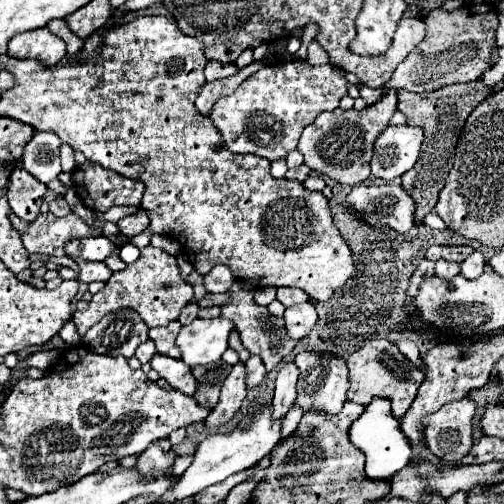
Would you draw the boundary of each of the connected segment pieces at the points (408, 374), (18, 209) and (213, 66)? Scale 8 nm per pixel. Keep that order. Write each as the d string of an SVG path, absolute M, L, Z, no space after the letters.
M369 340L365 342L363 348L359 348L357 352L353 352L347 360L347 368L349 368L349 390L347 390L347 400L357 402L357 404L371 404L373 398L387 398L391 402L391 412L395 414L395 418L403 416L411 402L417 396L417 390L423 382L423 372L419 368L413 368L403 354L399 352L399 348L389 342L389 340Z
M17 164L7 186L7 200L11 210L21 220L33 222L41 212L45 190L45 184L39 184L31 174L27 174L27 170L23 170L21 164Z
M209 62L205 68L205 76L209 82L221 80L225 76L233 76L235 72L239 72L239 68L235 64L221 64L221 62Z

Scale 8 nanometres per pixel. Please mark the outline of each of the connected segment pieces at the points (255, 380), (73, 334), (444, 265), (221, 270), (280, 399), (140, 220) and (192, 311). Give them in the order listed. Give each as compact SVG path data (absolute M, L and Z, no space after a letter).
M251 356L251 358L245 362L245 368L247 368L247 388L255 388L257 384L261 384L261 380L263 380L265 374L267 374L261 358L257 358L257 356Z
M69 320L65 326L63 326L63 330L59 332L59 336L65 340L65 344L71 344L71 346L77 346L79 344L79 334L77 334L77 328L75 328L75 324Z
M439 260L437 262L437 268L435 268L435 276L439 278L453 278L457 276L461 270L461 264L459 262L447 262L447 260Z
M215 266L215 270L211 270L205 276L205 288L211 294L227 292L233 282L235 282L235 278L233 278L233 274L231 274L231 270L227 266Z
M283 362L275 380L275 396L273 396L273 414L275 418L285 418L297 398L297 366L293 362Z
M139 210L139 214L135 214L135 216L125 216L123 220L119 220L117 222L117 228L119 228L119 232L123 234L123 236L137 236L137 234L141 234L145 228L147 228L147 224L149 224L149 216L147 216L147 212L145 210Z
M189 302L183 310L181 310L181 316L179 316L179 322L185 326L185 324L191 324L199 314L199 304L197 302Z

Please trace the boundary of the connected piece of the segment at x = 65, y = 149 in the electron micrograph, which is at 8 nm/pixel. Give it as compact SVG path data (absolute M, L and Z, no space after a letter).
M63 144L61 146L61 162L63 162L63 170L65 172L73 172L75 170L75 160L73 160L73 148Z

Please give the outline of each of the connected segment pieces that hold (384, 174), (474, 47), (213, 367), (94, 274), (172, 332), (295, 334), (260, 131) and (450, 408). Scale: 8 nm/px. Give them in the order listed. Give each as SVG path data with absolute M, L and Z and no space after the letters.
M387 126L375 140L371 174L381 180L393 180L411 170L419 158L423 130L417 126Z
M467 4L455 12L445 12L441 8L431 10L425 16L427 24L427 38L397 66L391 80L387 82L387 88L367 88L361 86L361 98L367 106L379 102L387 90L407 90L407 92L431 92L439 90L449 84L465 84L479 80L479 76L489 70L489 56L491 48L495 46L495 30L499 26L497 14L487 4Z
M215 362L215 364L207 364L207 366L195 366L191 368L195 380L197 380L197 390L193 394L193 398L207 408L213 408L219 402L219 394L221 394L221 386L223 380L227 378L231 366L225 362Z
M79 258L79 260L75 260L75 264L81 268L79 280L83 280L83 282L95 282L95 280L107 282L109 276L113 274L105 262L87 262L85 258Z
M177 320L169 322L167 326L149 330L149 338L155 342L159 354L165 354L165 356L171 356L171 358L181 358L179 348L175 344L175 338L177 338L179 330L181 330L181 324Z
M301 302L287 308L283 318L287 322L287 334L291 338L305 338L317 322L317 312L313 302Z
M305 60L281 62L265 66L249 76L231 94L221 98L211 112L211 120L225 144L237 154L255 154L267 160L285 158L297 148L297 140L319 112L339 108L339 100L347 94L345 70L325 64L311 66Z
M461 398L423 418L423 442L441 462L461 464L461 458L469 454L475 408L471 398Z

